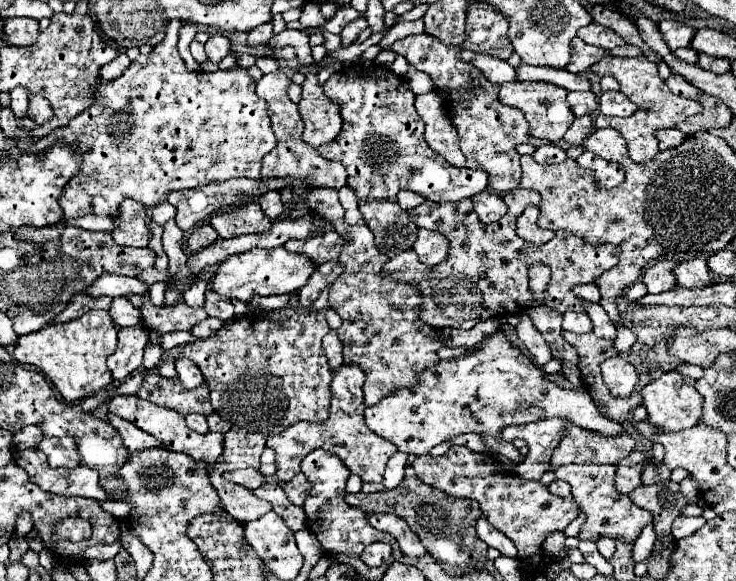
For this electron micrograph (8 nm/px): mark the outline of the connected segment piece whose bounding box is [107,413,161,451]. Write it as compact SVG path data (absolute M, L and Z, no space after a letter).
M107 413L107 421L111 423L111 427L115 427L121 437L123 437L123 443L129 451L141 451L141 449L149 449L149 447L161 447L161 443L157 439L153 439L149 433L141 431L137 425L113 415L113 413Z

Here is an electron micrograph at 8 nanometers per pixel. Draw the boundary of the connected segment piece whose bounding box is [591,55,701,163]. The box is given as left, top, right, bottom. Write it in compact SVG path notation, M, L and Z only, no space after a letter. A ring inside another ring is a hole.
M639 55L639 57L613 57L613 63L605 63L605 57L595 63L591 67L597 75L613 75L619 83L621 83L621 91L637 105L637 111L631 117L610 117L599 114L595 119L596 128L617 129L625 141L627 141L627 149L629 149L629 157L637 163L647 163L657 155L657 131L659 129L667 129L677 125L679 121L695 115L701 111L701 105L693 99L685 99L679 95L673 95L669 91L669 87L665 85L665 79L659 77L657 71L657 63L651 61L647 55Z

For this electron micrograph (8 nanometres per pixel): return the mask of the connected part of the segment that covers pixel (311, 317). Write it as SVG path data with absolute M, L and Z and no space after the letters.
M299 309L283 321L283 325L271 325L255 313L249 313L241 319L233 319L227 329L217 331L211 339L197 339L179 349L177 359L191 359L203 373L209 389L211 389L211 405L215 413L231 423L231 431L225 433L225 455L221 455L221 463L217 463L217 471L233 471L241 467L257 467L259 457L265 449L265 439L269 435L277 435L293 423L309 421L323 423L329 415L331 405L331 369L327 365L321 339L329 333L329 325L325 321L323 311L309 313L307 309Z

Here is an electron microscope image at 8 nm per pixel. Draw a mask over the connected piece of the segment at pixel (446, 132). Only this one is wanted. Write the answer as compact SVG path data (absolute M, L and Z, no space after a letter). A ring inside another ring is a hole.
M435 91L417 95L415 109L425 123L425 139L429 147L433 147L453 167L465 167L465 157L459 149L459 137L443 109L441 95Z

